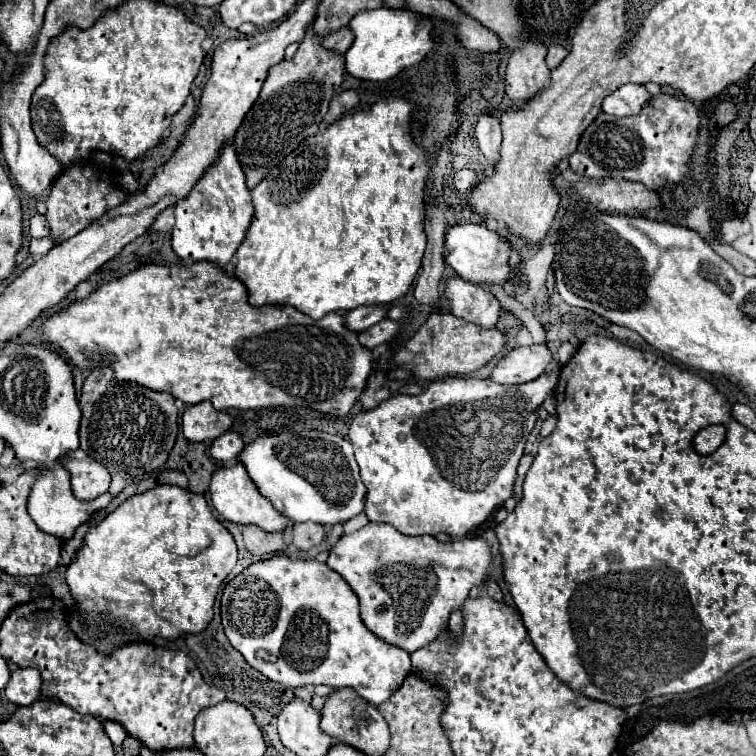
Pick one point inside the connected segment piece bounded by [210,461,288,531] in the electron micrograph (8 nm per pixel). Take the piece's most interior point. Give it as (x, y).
(236, 498)

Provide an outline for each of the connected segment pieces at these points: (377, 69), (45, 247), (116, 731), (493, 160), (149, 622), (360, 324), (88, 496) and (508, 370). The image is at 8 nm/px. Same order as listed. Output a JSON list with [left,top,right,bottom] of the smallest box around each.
[[346,7,434,81],[30,237,52,259],[104,721,128,747],[476,115,502,169],[66,485,238,651],[344,305,388,331],[60,459,110,501],[488,345,552,383]]

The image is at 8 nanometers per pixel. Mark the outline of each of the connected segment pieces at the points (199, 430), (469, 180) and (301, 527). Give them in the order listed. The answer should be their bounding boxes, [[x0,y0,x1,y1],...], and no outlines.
[[182,401,232,441],[454,169,478,191],[294,523,324,551]]

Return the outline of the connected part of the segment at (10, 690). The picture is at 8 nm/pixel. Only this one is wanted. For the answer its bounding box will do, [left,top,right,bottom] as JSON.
[4,669,42,705]

